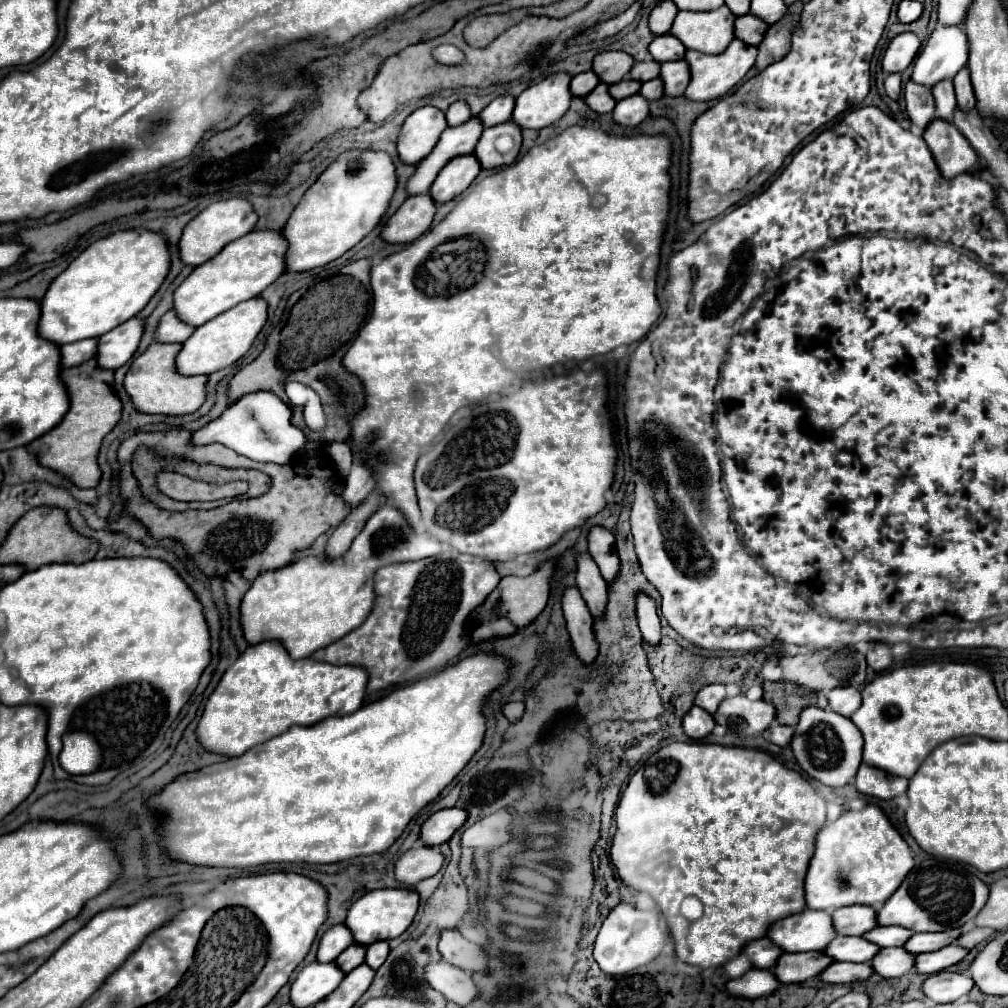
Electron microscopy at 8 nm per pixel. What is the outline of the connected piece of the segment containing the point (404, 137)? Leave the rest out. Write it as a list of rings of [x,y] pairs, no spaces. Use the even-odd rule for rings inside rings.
[[[421,107],[413,111],[397,137],[397,153],[401,163],[417,165],[437,145],[441,133],[447,129],[445,113],[435,107]]]

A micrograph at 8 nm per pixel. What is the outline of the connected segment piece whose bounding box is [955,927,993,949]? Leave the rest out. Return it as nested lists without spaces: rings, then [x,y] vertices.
[[[979,927],[967,929],[967,931],[963,931],[963,935],[959,935],[959,939],[955,943],[961,945],[961,947],[965,947],[965,949],[973,949],[975,945],[987,941],[991,933],[993,933],[991,929],[979,929]]]

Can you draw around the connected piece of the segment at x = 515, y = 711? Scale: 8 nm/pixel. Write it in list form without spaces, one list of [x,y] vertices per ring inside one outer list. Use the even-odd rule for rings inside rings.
[[[517,701],[517,703],[505,703],[505,705],[501,707],[501,713],[503,713],[511,723],[517,723],[517,721],[521,719],[521,715],[523,715],[523,703],[521,703],[521,701]]]

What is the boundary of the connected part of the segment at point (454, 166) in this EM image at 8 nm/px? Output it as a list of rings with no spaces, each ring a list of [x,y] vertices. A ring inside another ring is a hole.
[[[463,155],[463,157],[451,159],[431,185],[431,189],[429,189],[431,199],[435,203],[451,201],[453,197],[461,195],[473,183],[473,179],[479,175],[479,171],[481,171],[481,165],[473,155]]]

